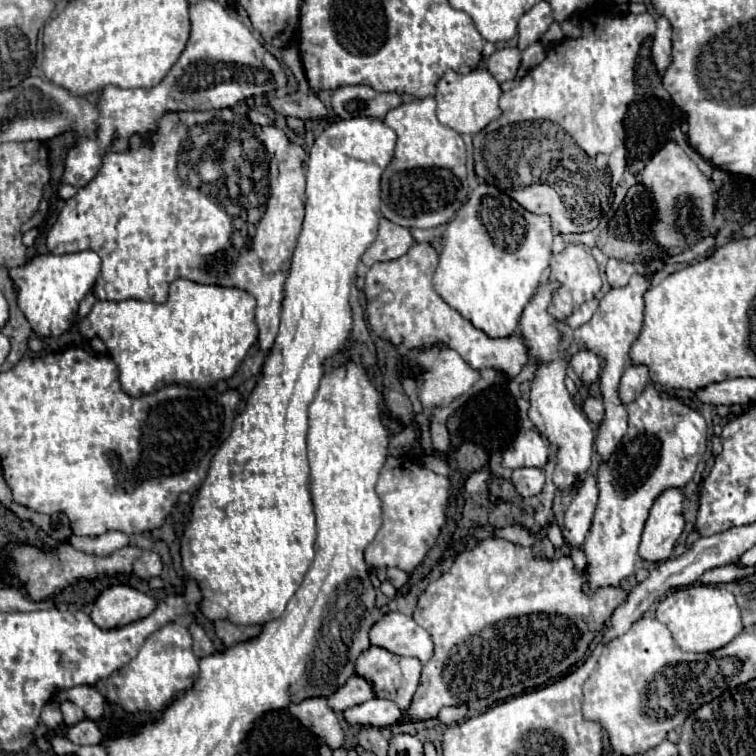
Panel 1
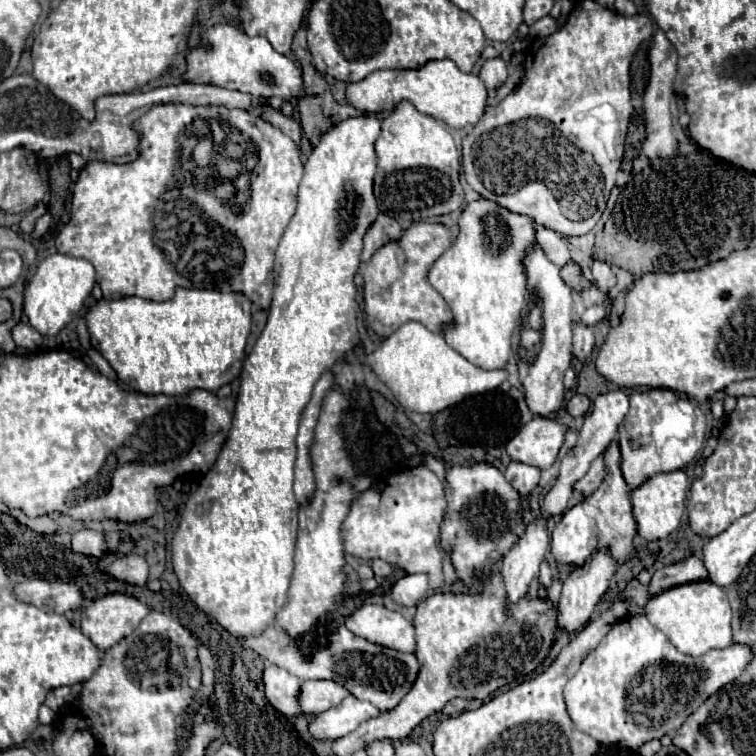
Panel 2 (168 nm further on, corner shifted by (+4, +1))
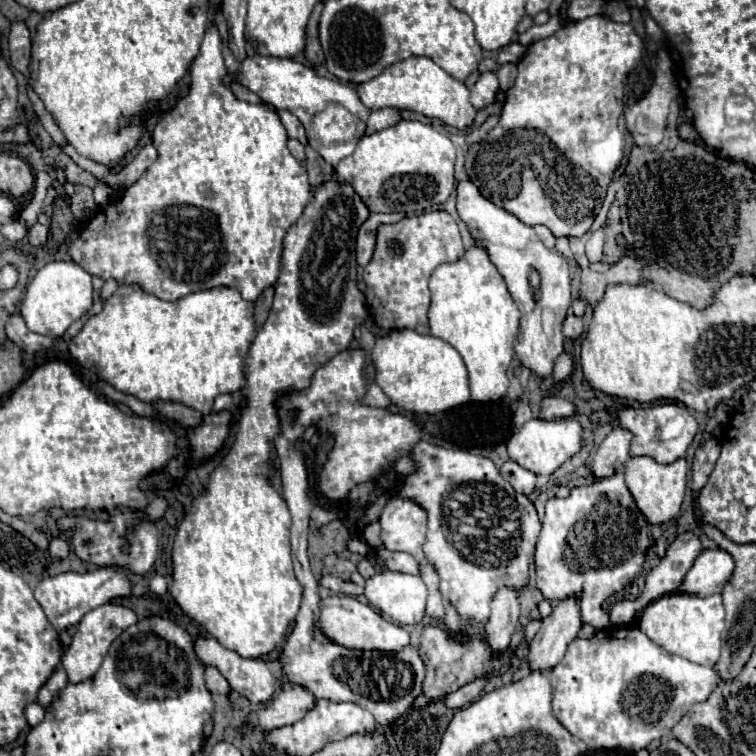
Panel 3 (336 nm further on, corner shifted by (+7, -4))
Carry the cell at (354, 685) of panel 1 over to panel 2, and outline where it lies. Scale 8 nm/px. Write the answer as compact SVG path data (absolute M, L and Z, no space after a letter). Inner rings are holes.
M303 681L299 689L299 707L303 715L323 713L343 701L349 691L335 681Z

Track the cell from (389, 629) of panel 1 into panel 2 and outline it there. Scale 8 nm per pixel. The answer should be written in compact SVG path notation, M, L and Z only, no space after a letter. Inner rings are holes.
M363 603L347 617L345 627L371 643L403 653L415 651L413 623L407 621L401 613L389 611L383 605Z

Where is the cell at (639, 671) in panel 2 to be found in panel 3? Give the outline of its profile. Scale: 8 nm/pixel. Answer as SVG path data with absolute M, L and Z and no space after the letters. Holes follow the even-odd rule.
M612 626L592 638L576 638L550 674L554 686L552 712L562 726L590 750L620 748L638 752L676 726L688 708L704 702L720 684L714 666L700 666L666 652L640 628Z

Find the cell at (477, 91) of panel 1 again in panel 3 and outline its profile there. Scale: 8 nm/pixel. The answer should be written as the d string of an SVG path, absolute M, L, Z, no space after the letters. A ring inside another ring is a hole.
M412 56L408 60L388 66L380 76L358 84L356 92L368 110L382 110L382 108L412 110L424 114L426 118L442 120L444 124L454 126L458 130L470 128L478 112L470 102L470 92L464 86L464 82L452 78L434 60L422 56Z

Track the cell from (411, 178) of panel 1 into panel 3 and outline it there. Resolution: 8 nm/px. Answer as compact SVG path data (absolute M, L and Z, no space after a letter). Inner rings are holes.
M400 120L390 128L364 136L358 142L354 154L340 160L340 164L336 166L336 176L340 182L350 182L354 186L354 190L360 194L370 212L386 212L386 214L402 212L410 218L430 212L450 198L450 194L456 188L454 160L456 160L456 148L452 146L448 136L436 132L430 124L422 124L418 120Z

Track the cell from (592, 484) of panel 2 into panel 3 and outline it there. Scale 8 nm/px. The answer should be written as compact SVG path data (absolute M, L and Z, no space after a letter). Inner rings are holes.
M614 426L612 432L604 438L604 442L598 446L590 460L590 470L596 478L606 478L612 476L616 468L620 468L628 458L628 448L630 448L632 434L628 430Z

